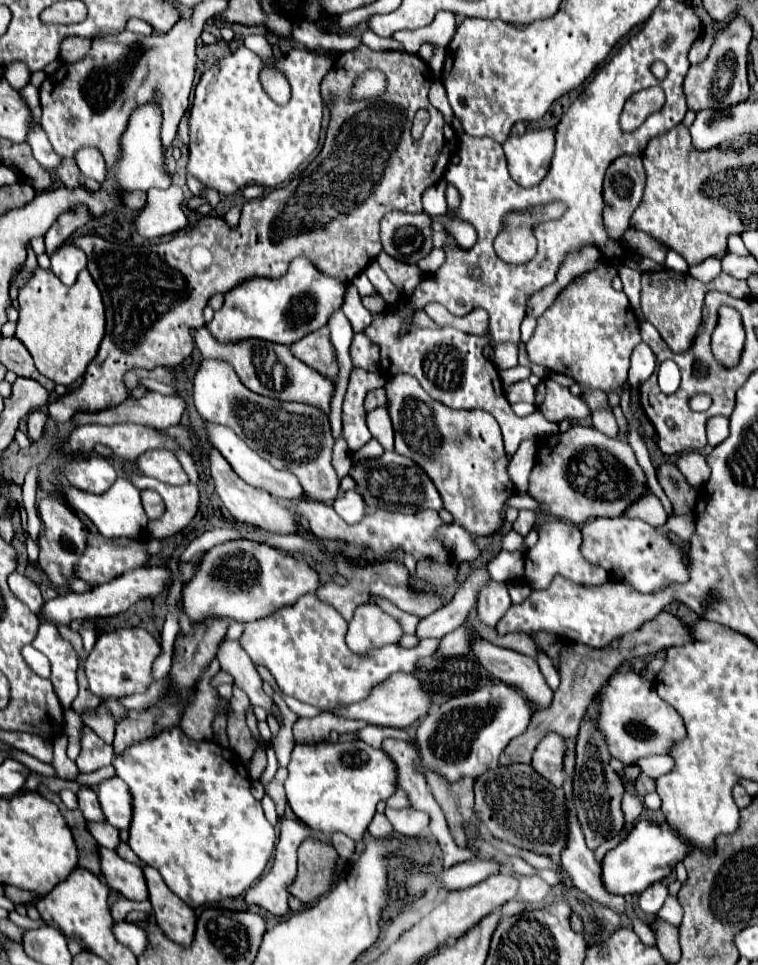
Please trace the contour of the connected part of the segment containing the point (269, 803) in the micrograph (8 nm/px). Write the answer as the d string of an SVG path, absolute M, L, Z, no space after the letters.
M265 792L263 796L263 800L261 800L261 804L263 804L263 810L265 810L265 816L273 822L273 826L275 827L278 822L278 815L275 809L275 804L271 798L269 798L269 794Z

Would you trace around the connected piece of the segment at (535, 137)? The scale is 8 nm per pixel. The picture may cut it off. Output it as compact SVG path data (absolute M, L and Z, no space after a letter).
M553 128L529 130L523 136L509 136L503 144L511 178L525 188L539 184L553 156Z

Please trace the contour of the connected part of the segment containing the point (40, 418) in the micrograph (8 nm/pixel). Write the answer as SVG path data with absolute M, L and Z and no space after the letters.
M43 410L31 412L29 418L27 418L29 438L31 438L31 440L39 440L39 436L41 436L41 432L43 432L43 426L45 426L45 412L43 412Z

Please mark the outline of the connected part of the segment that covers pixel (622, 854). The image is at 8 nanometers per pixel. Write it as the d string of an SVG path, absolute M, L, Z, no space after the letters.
M639 820L633 830L627 834L625 840L621 840L613 850L609 850L601 862L601 882L609 894L615 896L627 896L627 894L639 894L649 884L663 880L671 874L675 864L683 860L689 848L677 840L677 834L671 832L667 824L655 824L647 820Z

